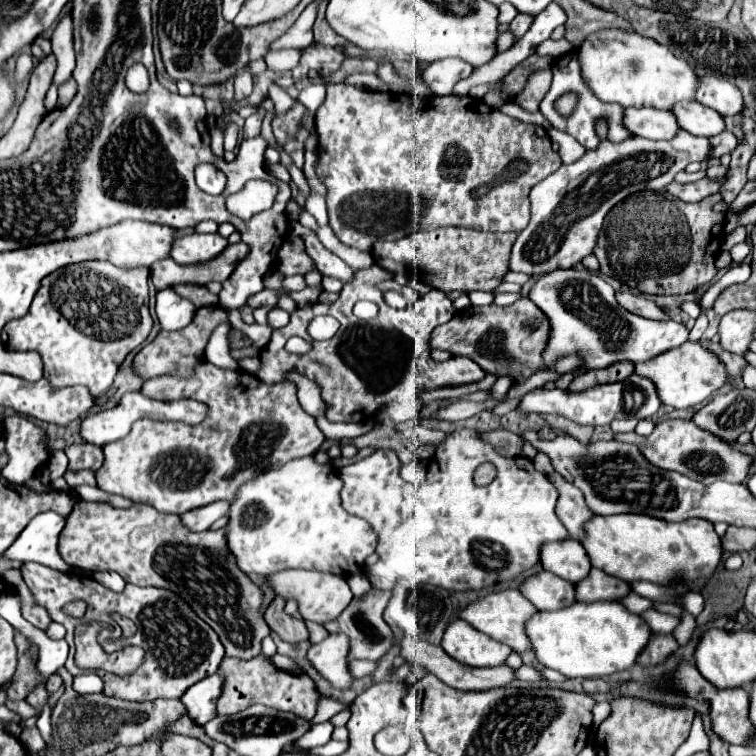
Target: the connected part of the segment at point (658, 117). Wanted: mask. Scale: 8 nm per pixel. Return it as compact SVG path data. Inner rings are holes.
M625 107L623 111L623 125L629 133L645 137L645 139L669 139L677 129L677 121L673 121L673 113L653 109L653 107Z

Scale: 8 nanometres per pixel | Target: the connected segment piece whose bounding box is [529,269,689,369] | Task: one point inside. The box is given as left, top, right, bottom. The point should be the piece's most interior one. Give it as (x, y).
(576, 301)

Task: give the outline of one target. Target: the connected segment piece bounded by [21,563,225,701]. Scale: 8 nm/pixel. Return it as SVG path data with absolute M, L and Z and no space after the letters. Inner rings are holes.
M25 563L21 567L25 583L35 599L37 605L45 607L55 623L61 623L67 629L67 643L71 647L69 659L65 663L67 671L71 675L79 675L81 669L73 661L73 629L81 623L91 621L105 621L109 623L109 617L113 613L119 613L123 617L129 617L137 625L137 633L129 637L127 641L121 641L121 645L139 645L145 649L147 661L139 669L135 669L129 675L115 675L109 671L85 671L85 673L97 673L103 679L103 695L117 697L125 701L155 701L155 699L179 699L185 689L189 689L193 683L217 673L221 657L225 655L225 649L217 637L217 633L205 625L193 609L185 601L181 601L175 593L169 593L165 589L157 587L137 587L127 585L123 593L113 593L99 585L93 577L87 575L73 575L73 573L57 573L53 569L45 569L37 563ZM83 599L87 603L87 611L81 619L75 619L67 613L63 613L63 607L71 601Z

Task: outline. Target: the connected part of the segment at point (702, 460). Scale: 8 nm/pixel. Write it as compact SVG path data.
M685 419L661 421L659 425L655 425L655 429L649 437L641 437L637 433L617 433L615 439L635 443L641 449L641 453L653 465L657 465L661 469L667 469L667 471L685 473L687 477L697 479L705 485L711 485L713 481L743 483L743 479L745 479L745 475L751 467L751 459L747 455L743 455L739 451L733 451L725 441L711 435L709 431L699 429L693 421L685 421Z

